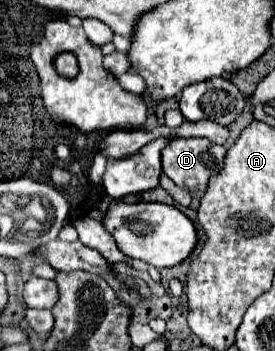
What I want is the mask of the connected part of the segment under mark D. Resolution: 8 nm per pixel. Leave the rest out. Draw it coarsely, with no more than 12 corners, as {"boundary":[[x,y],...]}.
{"boundary":[[204,137],[174,139],[162,171],[178,187],[206,191],[226,147]]}

